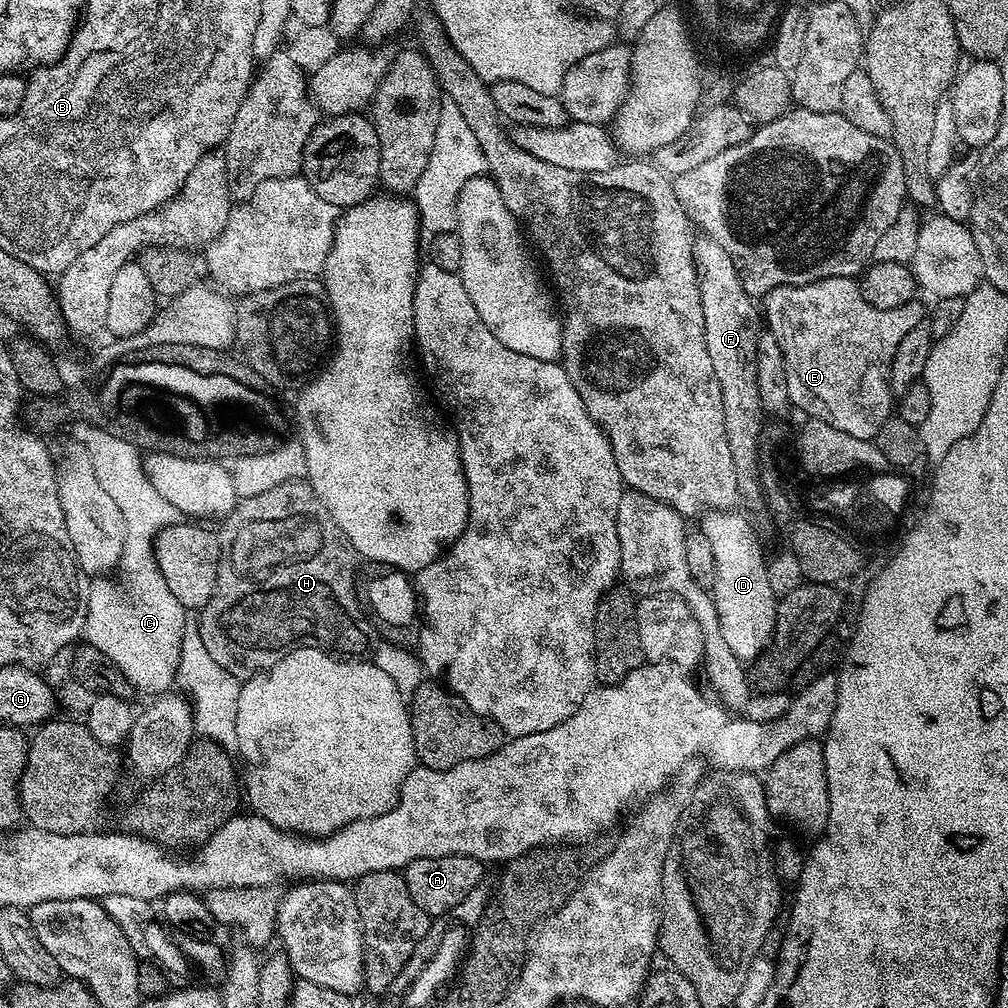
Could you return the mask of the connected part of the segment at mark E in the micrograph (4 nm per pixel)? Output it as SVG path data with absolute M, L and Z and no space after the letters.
M850 276L826 278L813 284L778 286L774 290L770 290L768 295L763 297L762 312L766 317L767 331L771 332L773 338L778 342L778 346L782 350L782 358L786 362L786 378L788 379L791 403L795 407L797 404L808 415L808 418L811 418L813 421L829 424L834 430L842 430L842 434L850 434L850 438L872 440L878 434L882 422L888 420L894 408L894 393L892 391L892 384L888 380L890 378L890 366L894 358L894 350L898 350L898 342L902 342L902 337L910 334L910 330L914 330L914 326L925 323L926 308L923 308L920 303L919 299L914 299L906 302L906 306L898 306L898 310L878 310L874 306L870 306L870 302L866 302L866 298L862 298L859 283Z

